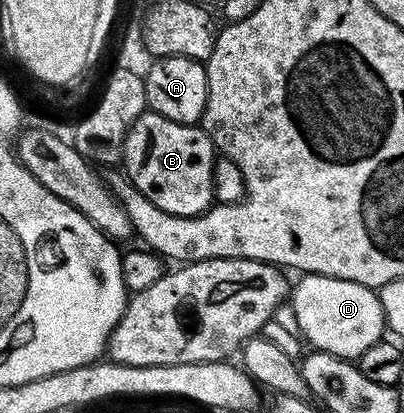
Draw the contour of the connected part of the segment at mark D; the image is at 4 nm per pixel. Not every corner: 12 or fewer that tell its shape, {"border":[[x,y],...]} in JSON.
{"border":[[301,275],[290,288],[300,336],[359,361],[385,339],[379,295]]}

